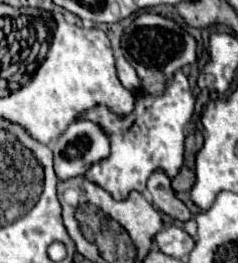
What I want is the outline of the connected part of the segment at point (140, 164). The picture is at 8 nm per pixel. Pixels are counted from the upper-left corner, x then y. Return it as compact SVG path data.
M177 71L171 83L167 83L163 95L135 93L135 109L129 113L129 117L119 117L107 107L93 107L93 111L85 111L85 115L79 115L75 121L85 117L97 123L105 131L105 135L109 135L111 143L109 157L99 163L93 163L93 167L85 173L85 179L97 183L105 191L109 191L115 199L127 199L131 191L145 193L147 179L159 169L169 179L173 179L183 167L183 143L185 143L183 127L189 123L193 107L195 107L195 97L191 93L189 81L181 71Z

